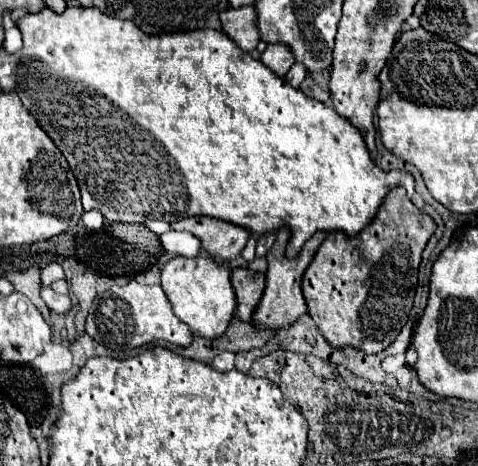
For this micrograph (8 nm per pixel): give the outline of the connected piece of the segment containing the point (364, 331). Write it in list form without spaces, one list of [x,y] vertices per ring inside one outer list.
[[[396,186],[384,198],[374,220],[360,234],[348,236],[344,232],[330,232],[326,236],[302,278],[302,292],[308,302],[308,314],[332,346],[352,346],[364,350],[366,354],[378,354],[394,342],[394,338],[408,320],[412,300],[416,294],[422,252],[434,232],[436,222],[412,204],[404,188]]]

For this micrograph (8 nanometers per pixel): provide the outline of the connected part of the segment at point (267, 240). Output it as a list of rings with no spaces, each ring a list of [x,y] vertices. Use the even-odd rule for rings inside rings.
[[[270,232],[270,234],[262,234],[258,238],[258,246],[256,246],[256,254],[258,256],[266,256],[266,252],[272,248],[272,244],[276,242],[276,234]]]

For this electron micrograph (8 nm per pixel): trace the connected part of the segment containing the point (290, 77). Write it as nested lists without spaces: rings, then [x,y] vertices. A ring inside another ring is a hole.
[[[296,62],[296,64],[290,68],[290,72],[286,74],[286,80],[288,80],[294,88],[298,88],[298,86],[300,86],[300,82],[306,78],[306,74],[308,74],[306,66],[302,66],[300,62]]]

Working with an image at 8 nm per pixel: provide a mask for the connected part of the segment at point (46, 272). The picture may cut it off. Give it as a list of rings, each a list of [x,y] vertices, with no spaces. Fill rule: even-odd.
[[[56,262],[44,266],[42,272],[40,272],[40,280],[42,280],[44,286],[48,286],[48,284],[52,284],[54,280],[60,280],[60,278],[64,278],[64,270],[62,270],[62,266],[56,264]]]

